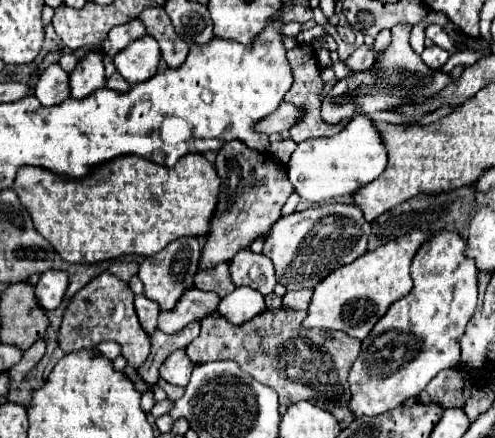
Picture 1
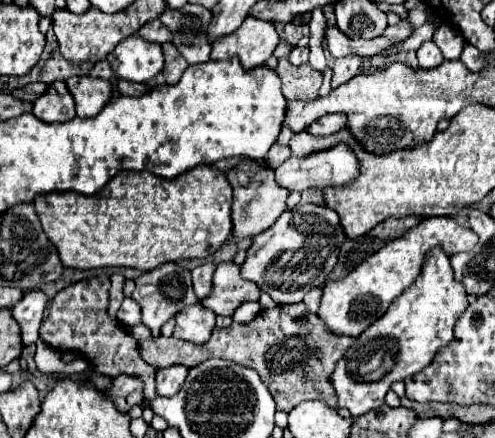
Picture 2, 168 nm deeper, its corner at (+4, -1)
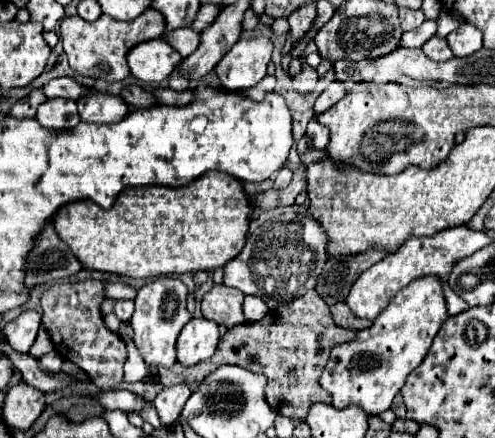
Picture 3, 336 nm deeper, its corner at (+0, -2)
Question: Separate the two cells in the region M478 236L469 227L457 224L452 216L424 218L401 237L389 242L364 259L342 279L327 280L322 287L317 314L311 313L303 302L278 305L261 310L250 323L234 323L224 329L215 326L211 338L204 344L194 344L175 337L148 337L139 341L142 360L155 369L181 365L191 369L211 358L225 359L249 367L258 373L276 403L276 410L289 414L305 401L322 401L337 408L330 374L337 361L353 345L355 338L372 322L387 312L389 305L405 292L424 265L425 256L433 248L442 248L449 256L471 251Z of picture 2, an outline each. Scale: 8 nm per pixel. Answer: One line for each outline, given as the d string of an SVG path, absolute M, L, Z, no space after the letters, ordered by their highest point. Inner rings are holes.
M452 216L424 218L401 237L389 239L382 249L364 259L342 279L327 280L322 287L317 316L332 333L356 338L366 331L372 322L384 316L389 305L415 282L428 251L442 248L451 256L471 251L477 242L478 236L475 232L469 227L457 224Z
M303 302L278 305L261 310L250 323L234 323L224 329L215 326L211 338L204 344L194 344L175 337L148 337L139 341L142 360L155 369L181 365L191 369L211 358L225 359L249 367L258 373L276 403L276 410L289 414L305 401L322 401L332 409L337 408L330 374L337 361L353 345L354 337L338 335L327 330L325 322L311 313Z

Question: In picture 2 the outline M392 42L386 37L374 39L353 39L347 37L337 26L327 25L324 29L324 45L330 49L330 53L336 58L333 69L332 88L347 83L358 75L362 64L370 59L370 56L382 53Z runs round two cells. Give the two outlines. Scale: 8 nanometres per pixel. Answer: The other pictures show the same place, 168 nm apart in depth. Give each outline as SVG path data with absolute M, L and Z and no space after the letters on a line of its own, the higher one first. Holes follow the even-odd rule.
M327 25L324 29L324 45L330 49L333 57L346 57L350 54L362 56L374 56L382 53L392 42L386 37L375 37L374 39L353 39L347 37L337 26Z
M358 54L346 55L346 57L336 58L333 69L332 88L336 89L340 85L347 83L351 78L358 75L362 69L362 64L370 59L370 56Z

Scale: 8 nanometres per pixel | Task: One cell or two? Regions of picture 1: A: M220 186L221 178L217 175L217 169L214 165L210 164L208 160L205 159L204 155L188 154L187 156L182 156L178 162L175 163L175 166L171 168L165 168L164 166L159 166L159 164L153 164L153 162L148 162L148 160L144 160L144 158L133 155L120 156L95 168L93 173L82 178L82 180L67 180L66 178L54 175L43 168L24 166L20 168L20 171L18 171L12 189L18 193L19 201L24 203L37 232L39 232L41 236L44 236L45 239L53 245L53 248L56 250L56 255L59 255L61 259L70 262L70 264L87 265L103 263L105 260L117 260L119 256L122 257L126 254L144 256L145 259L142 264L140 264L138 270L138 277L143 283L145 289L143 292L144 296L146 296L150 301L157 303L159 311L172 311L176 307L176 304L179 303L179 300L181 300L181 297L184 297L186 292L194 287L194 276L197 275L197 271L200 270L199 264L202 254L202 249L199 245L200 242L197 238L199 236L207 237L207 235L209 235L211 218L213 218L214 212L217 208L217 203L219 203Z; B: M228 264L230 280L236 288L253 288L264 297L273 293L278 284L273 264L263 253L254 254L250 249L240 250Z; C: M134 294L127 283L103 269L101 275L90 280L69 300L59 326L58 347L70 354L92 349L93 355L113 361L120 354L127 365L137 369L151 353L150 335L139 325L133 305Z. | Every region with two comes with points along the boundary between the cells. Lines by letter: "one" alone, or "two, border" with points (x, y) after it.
A: two, border (197, 237), (185, 236), (175, 239), (164, 248), (145, 258)
B: one
C: two, border (92, 349), (100, 341), (111, 340), (118, 345), (121, 353)

